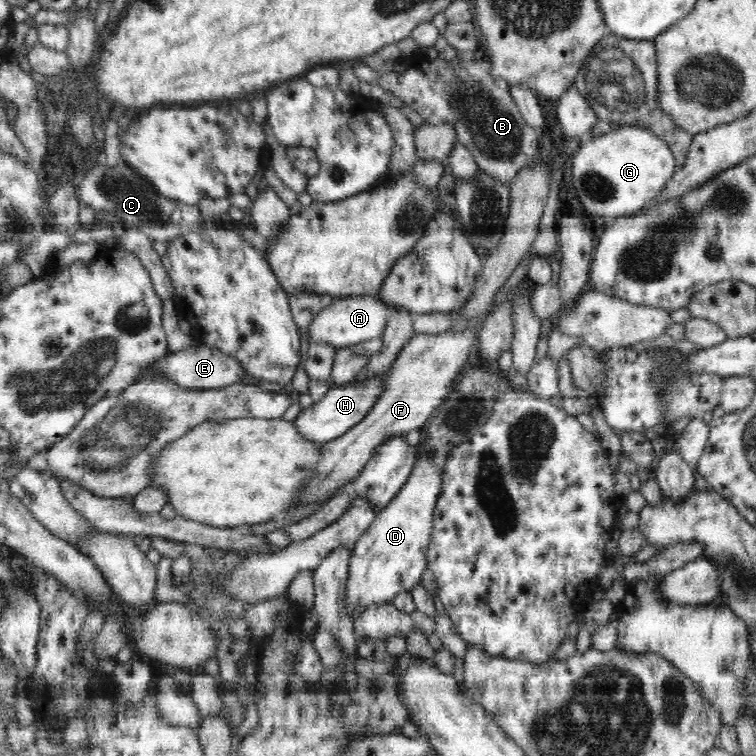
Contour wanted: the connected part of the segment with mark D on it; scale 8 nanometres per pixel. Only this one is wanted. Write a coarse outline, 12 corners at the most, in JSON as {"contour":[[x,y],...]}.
{"contour":[[419,449],[349,562],[353,614],[427,569],[443,468]]}

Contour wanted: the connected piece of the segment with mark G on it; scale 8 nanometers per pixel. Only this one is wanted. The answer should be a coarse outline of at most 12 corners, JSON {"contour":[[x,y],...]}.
{"contour":[[614,126],[571,156],[588,214],[621,217],[676,172],[665,139]]}

